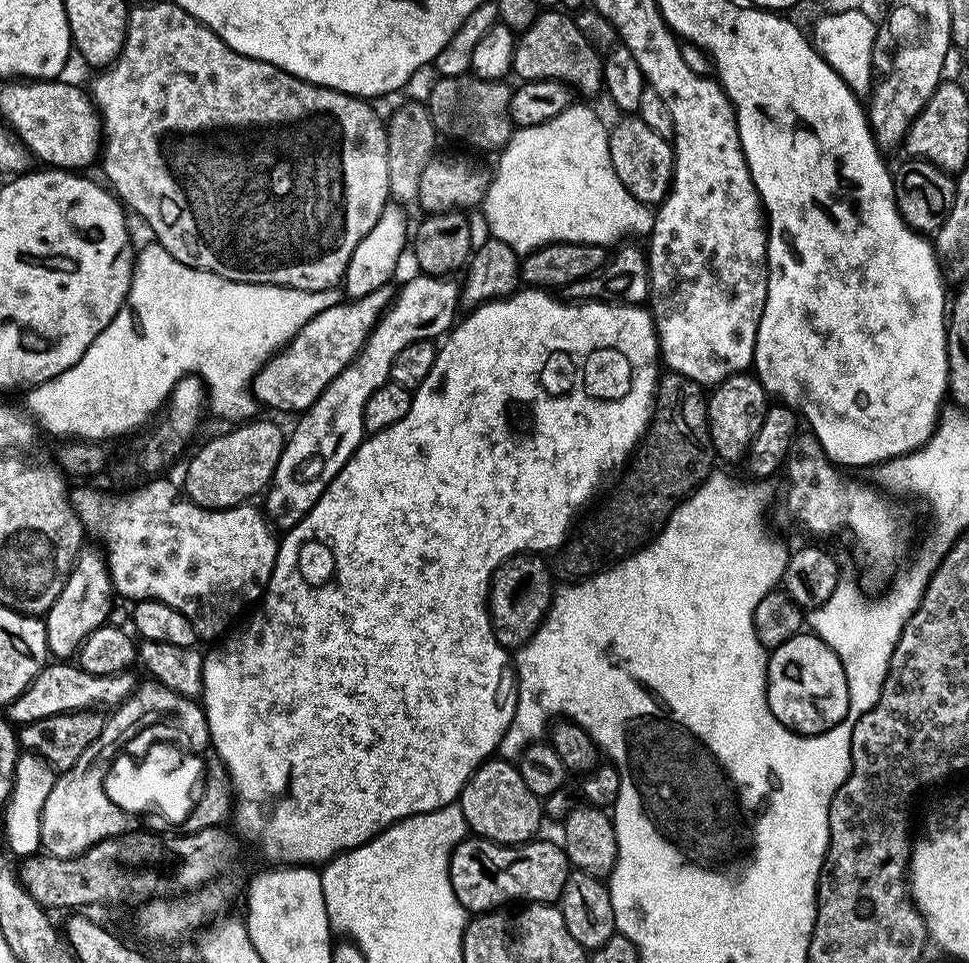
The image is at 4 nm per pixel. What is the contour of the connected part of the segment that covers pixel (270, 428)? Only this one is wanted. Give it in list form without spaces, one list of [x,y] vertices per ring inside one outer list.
[[[256,419],[237,423],[232,426],[237,428],[206,441],[189,458],[184,468],[183,495],[203,508],[233,508],[249,503],[256,498],[252,496],[267,489],[284,449],[286,432],[268,420]]]

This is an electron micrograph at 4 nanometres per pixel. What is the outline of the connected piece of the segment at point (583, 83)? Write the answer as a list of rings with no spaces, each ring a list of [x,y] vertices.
[[[541,11],[536,19],[523,32],[519,33],[514,58],[512,59],[512,72],[515,75],[520,75],[519,79],[524,82],[530,80],[562,80],[573,89],[579,90],[581,88],[588,96],[594,95],[596,91],[599,93],[604,82],[604,65],[597,45],[591,44],[586,38],[586,34],[582,34],[582,30],[578,30],[575,19],[567,11],[557,11]]]

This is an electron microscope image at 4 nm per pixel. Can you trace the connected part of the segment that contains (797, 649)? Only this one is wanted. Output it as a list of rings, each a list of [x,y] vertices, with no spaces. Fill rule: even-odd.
[[[801,630],[794,638],[771,649],[768,657],[768,705],[791,732],[817,736],[842,722],[848,713],[848,683],[840,654],[820,636]]]

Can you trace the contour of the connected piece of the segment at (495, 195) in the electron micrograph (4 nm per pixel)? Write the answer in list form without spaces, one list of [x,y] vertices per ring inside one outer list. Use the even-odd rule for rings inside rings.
[[[573,102],[568,105],[566,110],[562,110],[562,114],[558,114],[554,118],[550,118],[541,124],[535,124],[529,128],[517,127],[508,143],[500,149],[496,166],[491,173],[491,180],[488,189],[485,191],[482,201],[482,209],[484,208],[484,220],[488,223],[491,239],[506,242],[506,246],[510,246],[510,250],[514,250],[518,254],[527,254],[536,248],[542,247],[544,244],[557,244],[558,242],[586,242],[587,244],[603,244],[611,246],[623,232],[628,232],[633,228],[641,238],[647,237],[651,233],[654,226],[654,212],[649,205],[644,204],[638,198],[634,198],[634,194],[630,194],[630,190],[626,190],[626,186],[622,186],[622,182],[618,178],[618,174],[614,170],[614,166],[610,162],[610,146],[608,145],[609,129],[604,128],[602,121],[596,117],[596,112],[592,108],[587,108],[584,104]]]

